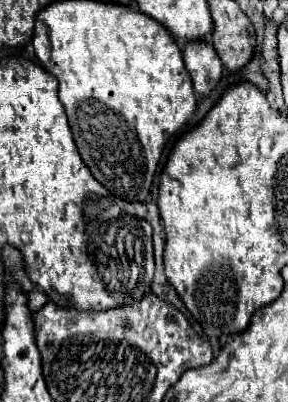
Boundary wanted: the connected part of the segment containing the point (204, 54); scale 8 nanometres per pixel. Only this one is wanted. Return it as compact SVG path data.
M197 41L197 43L185 45L183 59L185 59L185 67L193 79L195 91L203 97L209 95L217 87L217 83L221 81L221 75L223 75L223 63L217 57L211 43Z

